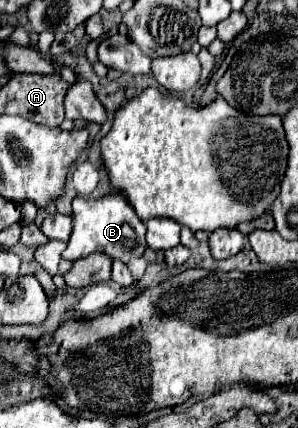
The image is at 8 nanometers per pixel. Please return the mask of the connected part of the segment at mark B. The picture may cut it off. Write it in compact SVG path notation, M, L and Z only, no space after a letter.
M108 193L104 197L92 199L92 197L74 197L72 201L72 219L74 219L74 231L68 241L66 251L62 253L64 259L76 261L80 257L86 257L90 253L106 253L112 259L120 259L128 263L134 257L140 257L146 249L146 225L136 215L134 207L126 201L120 193Z

